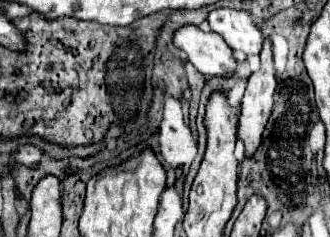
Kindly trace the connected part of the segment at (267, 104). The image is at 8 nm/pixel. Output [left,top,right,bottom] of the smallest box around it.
[238,40,276,156]

